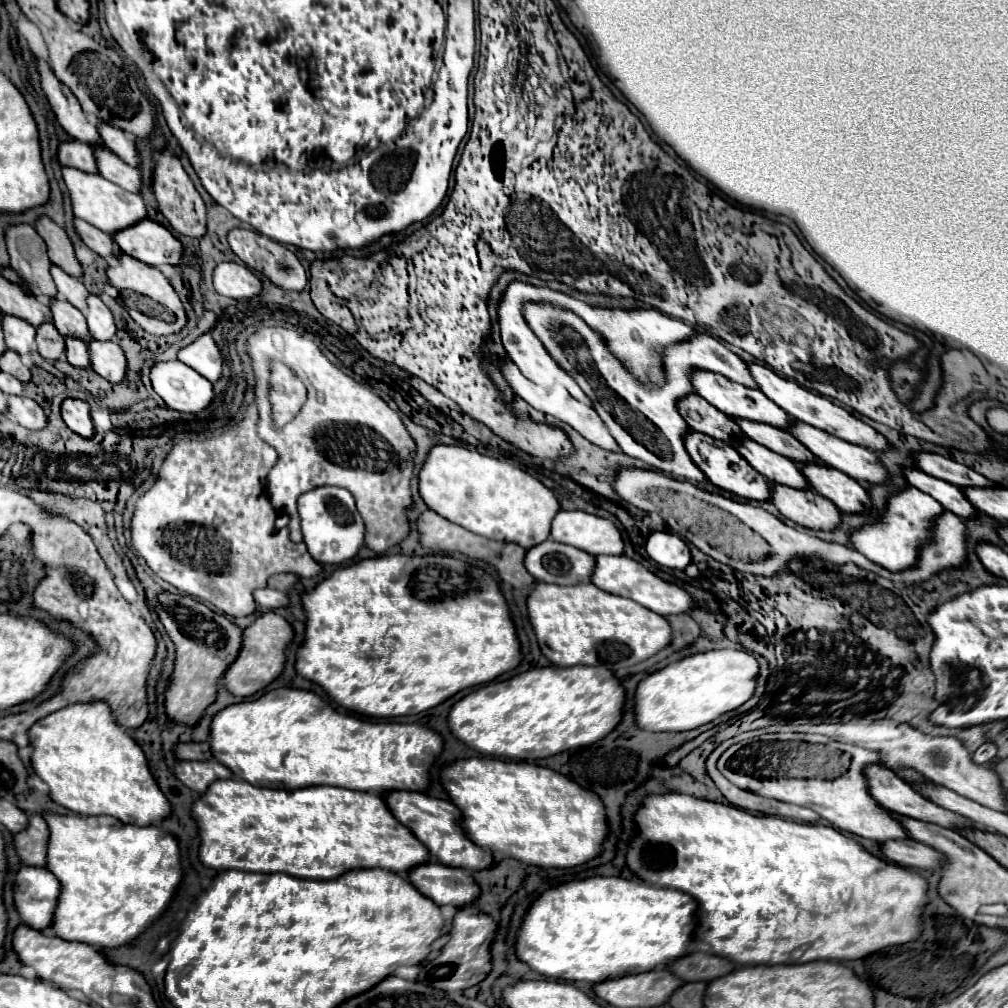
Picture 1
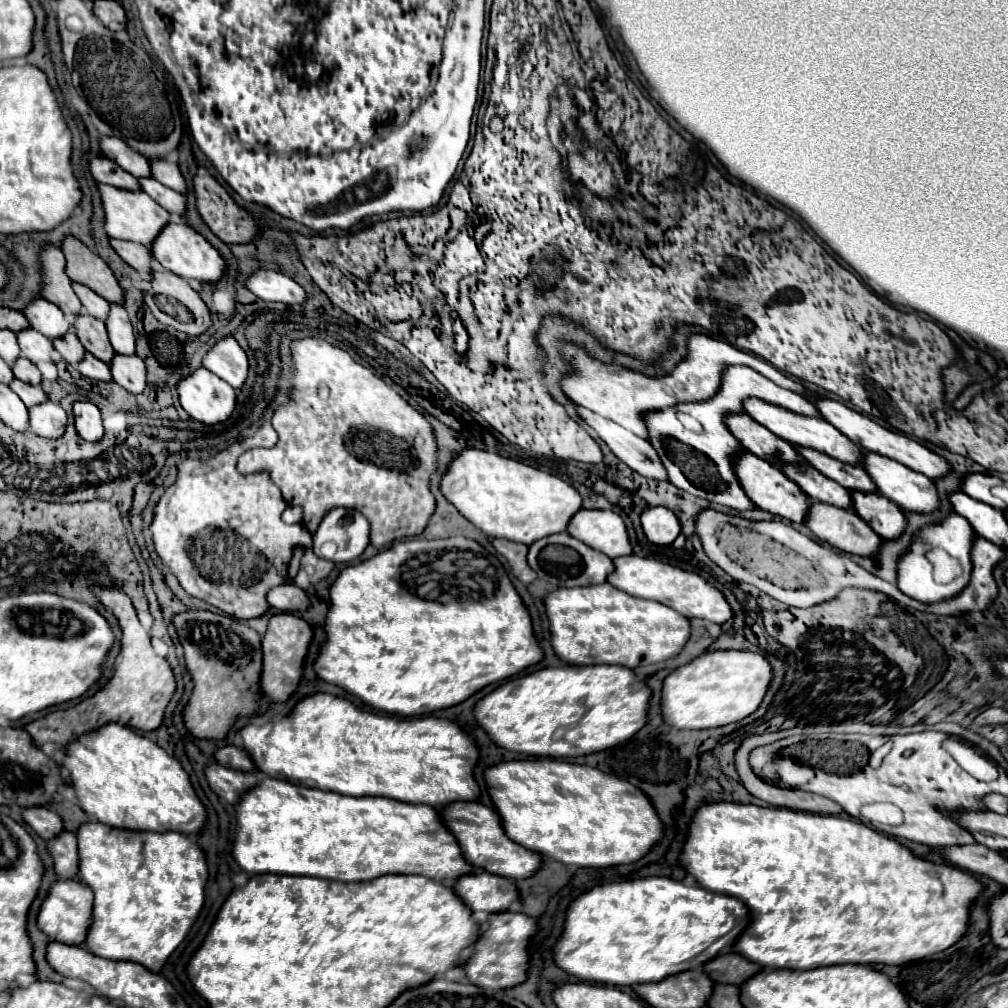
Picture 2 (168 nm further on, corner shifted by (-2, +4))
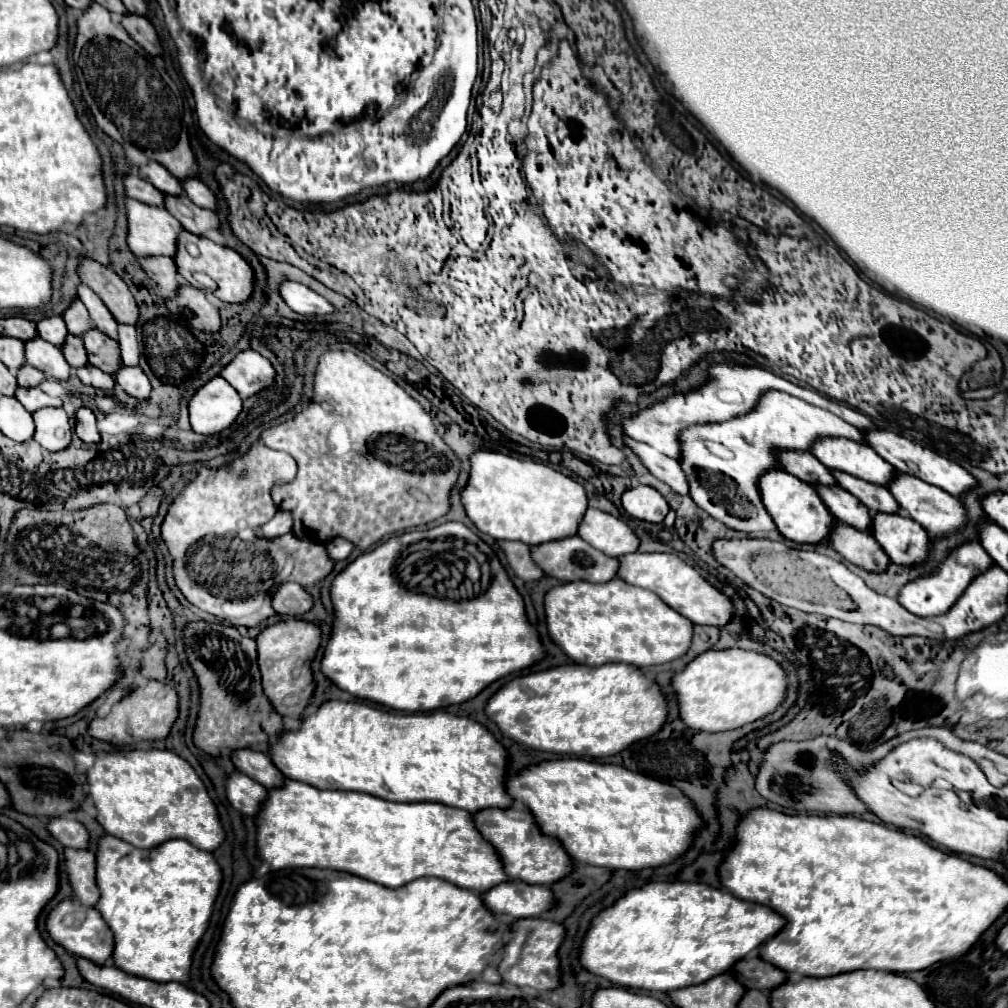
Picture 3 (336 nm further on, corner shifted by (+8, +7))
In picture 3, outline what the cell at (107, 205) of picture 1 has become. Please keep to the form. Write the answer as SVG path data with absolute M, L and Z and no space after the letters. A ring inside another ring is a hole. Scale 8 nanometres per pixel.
M127 199L127 243L139 257L175 257L179 233L185 227L167 209Z

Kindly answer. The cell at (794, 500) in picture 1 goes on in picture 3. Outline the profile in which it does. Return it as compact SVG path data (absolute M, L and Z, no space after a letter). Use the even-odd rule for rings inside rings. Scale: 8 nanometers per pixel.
M839 523L831 533L831 545L853 565L871 571L871 573L883 573L891 559L883 551L883 547L875 541L871 533L853 529L849 525Z

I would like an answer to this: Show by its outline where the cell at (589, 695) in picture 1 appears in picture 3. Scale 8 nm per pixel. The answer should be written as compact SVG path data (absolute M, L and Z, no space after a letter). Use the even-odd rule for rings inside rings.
M605 663L599 667L589 665L561 665L547 671L521 675L501 687L487 703L485 713L499 729L533 749L551 753L573 753L579 757L611 757L629 745L655 735L667 719L667 699L659 685L647 679L639 667L627 663Z

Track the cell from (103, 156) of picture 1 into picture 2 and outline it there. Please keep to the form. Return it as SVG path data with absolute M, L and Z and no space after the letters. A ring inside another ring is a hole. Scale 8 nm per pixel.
M139 178L137 182L139 182L141 190L145 194L149 194L157 204L161 204L167 212L171 212L171 214L183 214L185 212L185 198L183 198L183 194L159 184L153 178Z

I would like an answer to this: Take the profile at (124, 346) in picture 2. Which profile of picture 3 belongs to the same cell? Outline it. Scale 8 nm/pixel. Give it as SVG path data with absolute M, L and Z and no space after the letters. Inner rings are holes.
M119 325L119 345L121 345L121 357L123 365L139 365L141 357L141 345L135 327L129 325Z

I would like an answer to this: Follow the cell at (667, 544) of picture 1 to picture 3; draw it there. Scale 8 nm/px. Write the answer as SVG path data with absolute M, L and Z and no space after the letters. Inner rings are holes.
M635 485L635 487L627 489L621 495L621 503L623 503L623 509L631 517L649 521L649 523L663 523L667 511L669 511L665 497L649 485Z

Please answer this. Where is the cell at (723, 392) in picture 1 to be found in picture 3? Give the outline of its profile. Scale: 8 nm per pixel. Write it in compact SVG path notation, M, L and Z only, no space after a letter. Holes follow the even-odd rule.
M819 439L811 453L831 471L849 473L875 485L887 487L897 475L895 467L883 461L883 457L879 457L871 447L849 439Z

